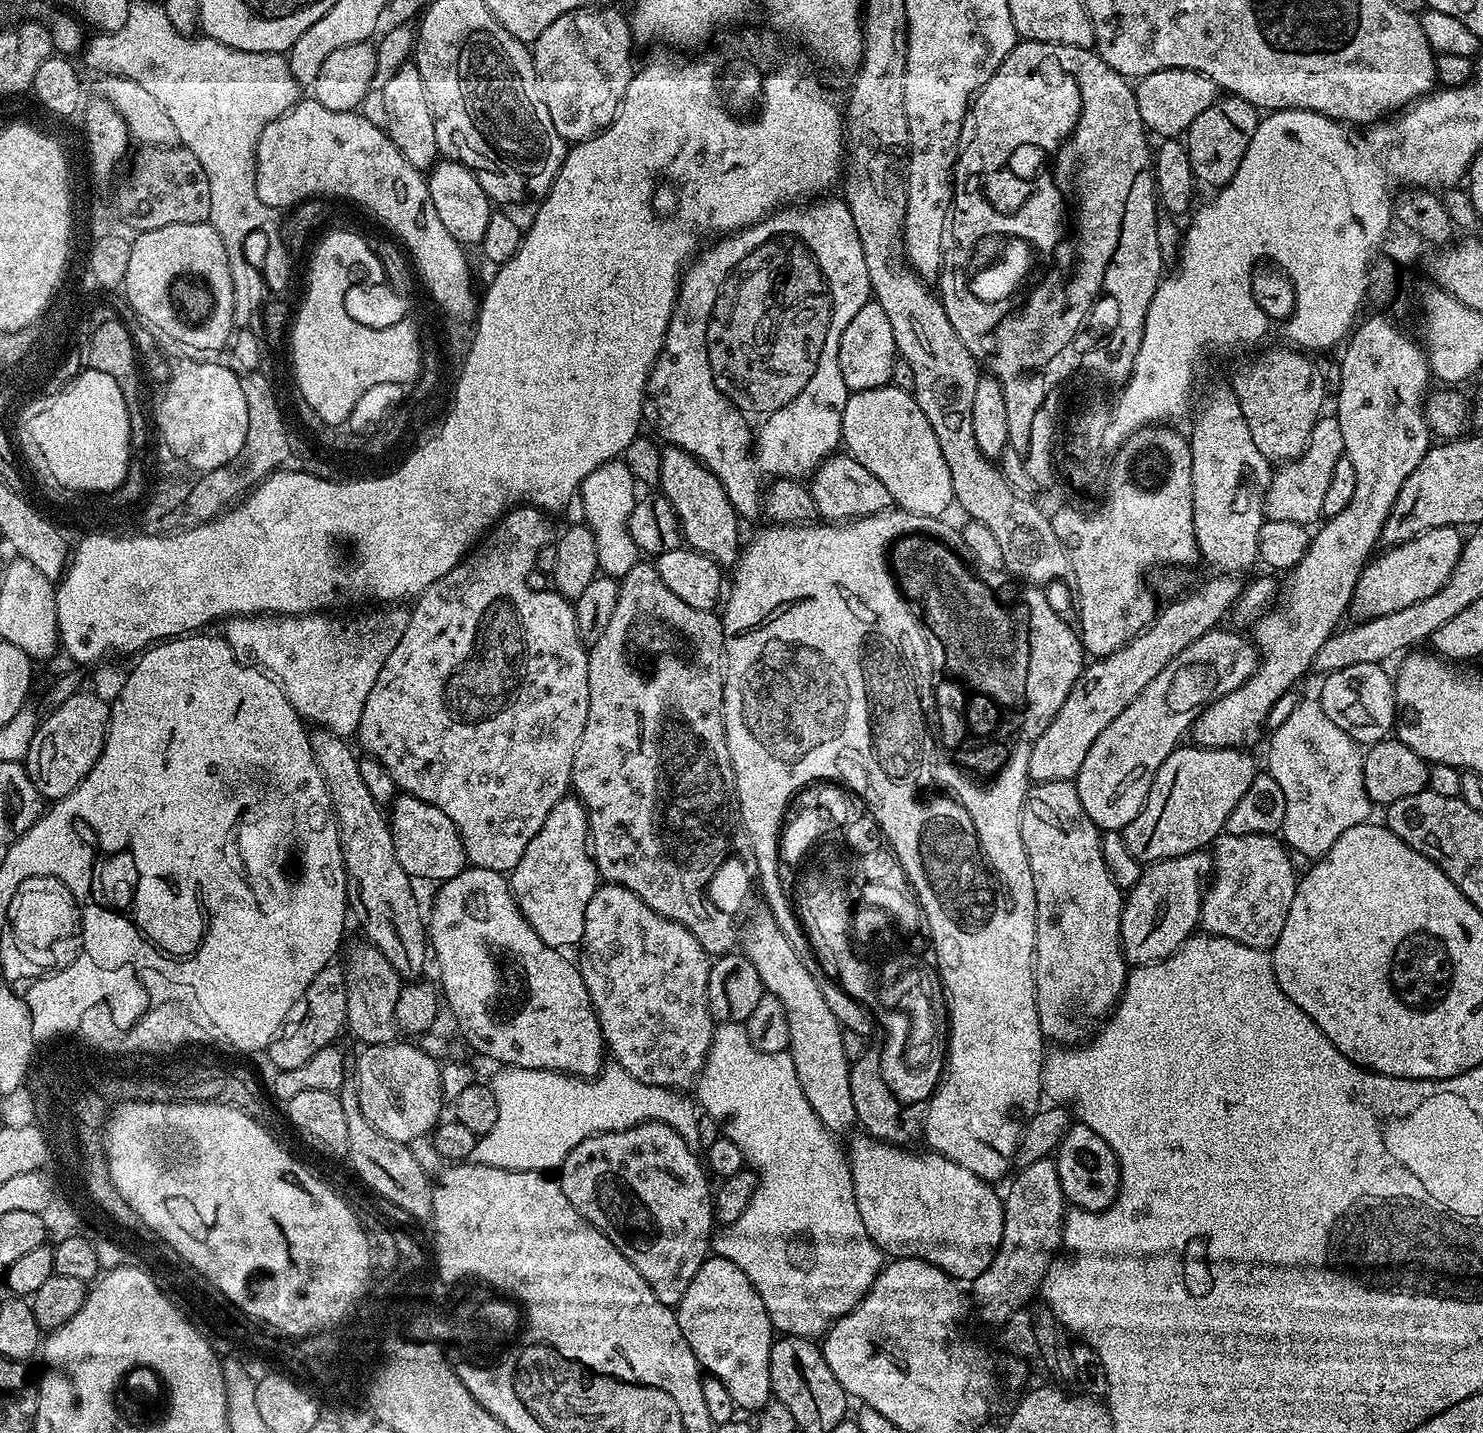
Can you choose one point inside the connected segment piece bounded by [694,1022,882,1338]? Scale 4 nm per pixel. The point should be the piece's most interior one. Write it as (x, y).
(801, 1242)

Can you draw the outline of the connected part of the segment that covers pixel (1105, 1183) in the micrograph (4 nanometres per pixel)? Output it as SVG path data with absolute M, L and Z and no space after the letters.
M1076 1122L1068 1129L1068 1133L1062 1138L1059 1148L1054 1153L1056 1169L1058 1170L1058 1182L1062 1182L1065 1201L1073 1208L1079 1208L1082 1212L1106 1212L1117 1203L1116 1195L1120 1189L1120 1158L1114 1154L1114 1150L1101 1138L1090 1126Z

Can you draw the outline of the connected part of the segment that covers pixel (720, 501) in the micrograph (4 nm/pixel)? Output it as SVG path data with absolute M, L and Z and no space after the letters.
M664 446L660 448L659 491L674 506L674 514L680 523L683 543L694 551L708 555L721 566L735 565L741 551L741 517L736 515L734 506L718 478L698 458L686 450Z

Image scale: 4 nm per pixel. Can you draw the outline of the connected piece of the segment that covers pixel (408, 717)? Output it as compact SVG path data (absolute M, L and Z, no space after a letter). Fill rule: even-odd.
M517 506L512 511L505 512L495 527L483 537L479 547L469 552L454 566L454 570L438 578L438 582L420 593L415 601L416 609L411 609L408 629L406 634L402 634L402 642L398 642L398 646L394 646L394 654L386 658L378 674L378 682L374 682L374 690L370 690L366 698L358 729L360 744L365 748L363 751L386 768L401 793L422 802L430 802L430 806L438 806L438 810L442 810L442 814L446 814L446 818L454 822L454 826L460 831L469 865L505 874L511 873L512 869L518 866L526 846L530 846L530 838L534 838L534 834L542 830L546 814L550 814L550 810L558 806L563 796L569 795L574 750L582 738L590 706L589 649L578 634L573 601L567 600L555 590L535 592L526 587L526 574L530 574L530 570L536 566L540 551L549 547L554 540L552 524L548 520L551 520L549 513L531 506Z

